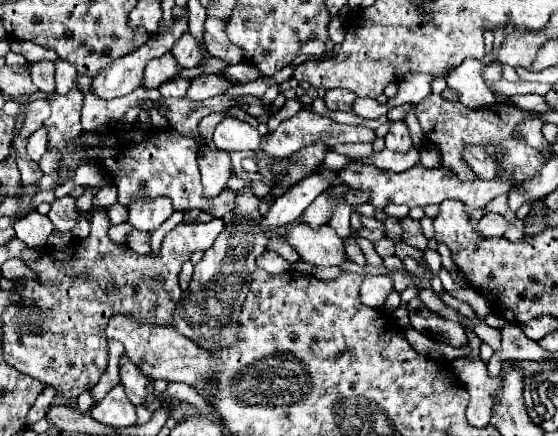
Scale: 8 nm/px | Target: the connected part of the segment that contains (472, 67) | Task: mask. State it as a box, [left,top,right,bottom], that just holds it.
[446,59,496,109]

